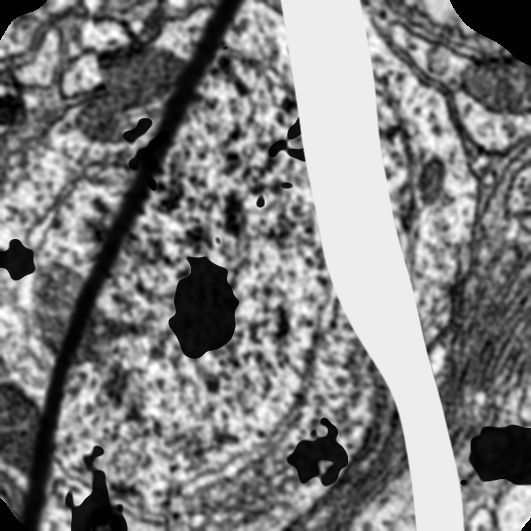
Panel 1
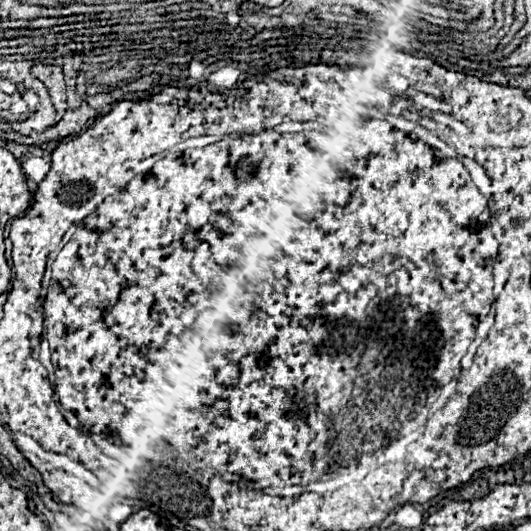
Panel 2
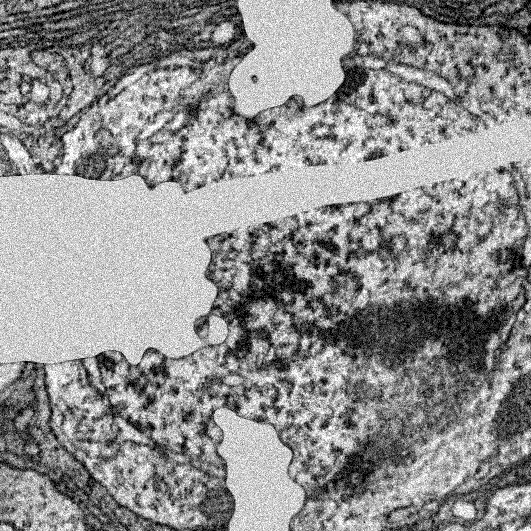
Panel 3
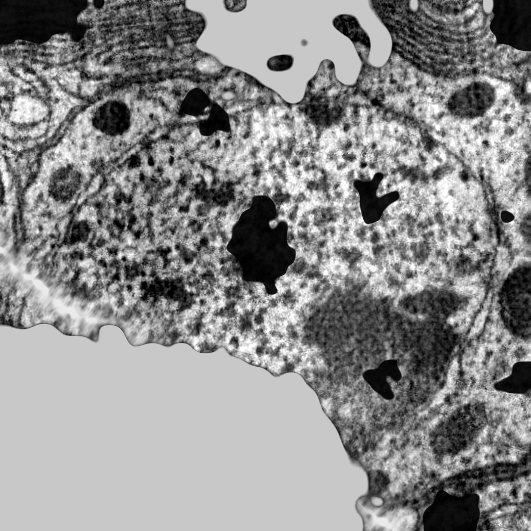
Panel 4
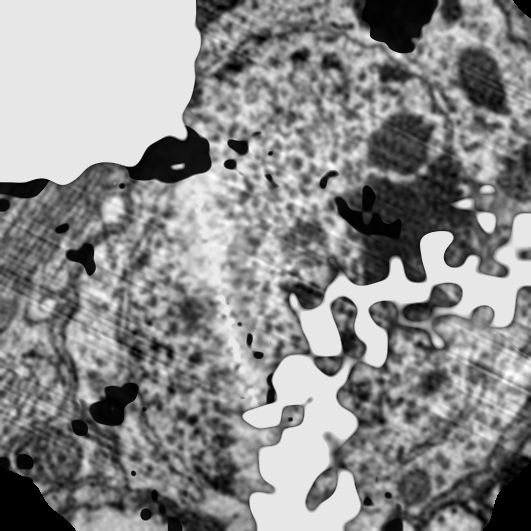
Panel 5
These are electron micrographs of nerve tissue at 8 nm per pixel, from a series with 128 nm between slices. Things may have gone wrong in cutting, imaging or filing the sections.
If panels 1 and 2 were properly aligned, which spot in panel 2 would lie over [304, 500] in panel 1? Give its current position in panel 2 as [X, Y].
[398, 60]

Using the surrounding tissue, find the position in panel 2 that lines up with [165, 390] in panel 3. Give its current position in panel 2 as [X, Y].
[114, 399]

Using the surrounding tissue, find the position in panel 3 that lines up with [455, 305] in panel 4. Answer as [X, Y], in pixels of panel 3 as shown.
[496, 297]

